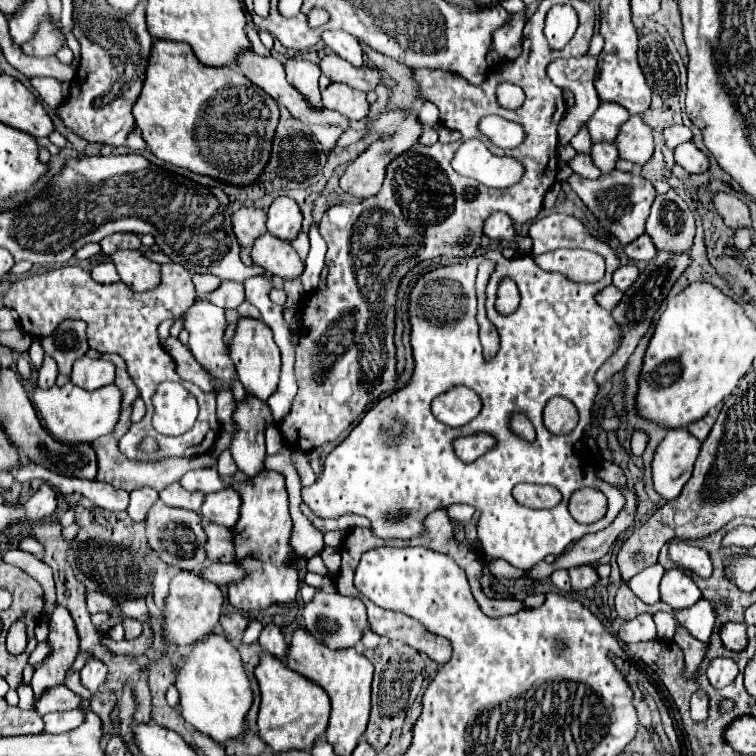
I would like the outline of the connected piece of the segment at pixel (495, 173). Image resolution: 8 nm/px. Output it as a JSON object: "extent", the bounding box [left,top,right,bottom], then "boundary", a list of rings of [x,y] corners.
{"extent":[452,139,522,189],"boundary":[[[480,139],[464,141],[452,157],[452,167],[486,187],[508,189],[522,177],[522,165],[510,157],[496,157]]]}

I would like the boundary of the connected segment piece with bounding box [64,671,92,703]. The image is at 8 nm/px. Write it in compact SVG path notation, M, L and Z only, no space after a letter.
M76 671L76 673L73 673L70 677L67 677L64 684L71 691L75 692L76 695L80 695L80 699L84 699L86 703L90 703L92 694L82 685L80 681L80 671Z

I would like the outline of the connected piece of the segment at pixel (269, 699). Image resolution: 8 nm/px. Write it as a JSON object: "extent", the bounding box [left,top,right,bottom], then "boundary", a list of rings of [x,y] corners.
{"extent":[254,651,330,753],"boundary":[[[262,651],[260,653],[260,661],[254,669],[258,687],[260,687],[260,711],[258,711],[258,733],[260,737],[266,741],[266,745],[270,745],[276,753],[278,751],[290,751],[290,749],[304,749],[310,751],[314,741],[318,737],[324,735],[326,725],[328,725],[328,717],[330,717],[330,699],[326,695],[326,691],[320,685],[314,685],[310,679],[304,679],[302,675],[296,675],[296,671],[288,669],[284,661],[276,659],[272,653]]]}

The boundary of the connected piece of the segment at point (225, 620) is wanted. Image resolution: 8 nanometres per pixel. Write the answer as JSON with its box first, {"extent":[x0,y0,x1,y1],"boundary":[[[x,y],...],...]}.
{"extent":[220,611,248,641],"boundary":[[[232,611],[232,613],[224,613],[220,617],[220,625],[222,625],[222,631],[224,635],[230,639],[230,641],[238,641],[242,637],[242,633],[246,631],[248,627],[248,617],[240,611]]]}

